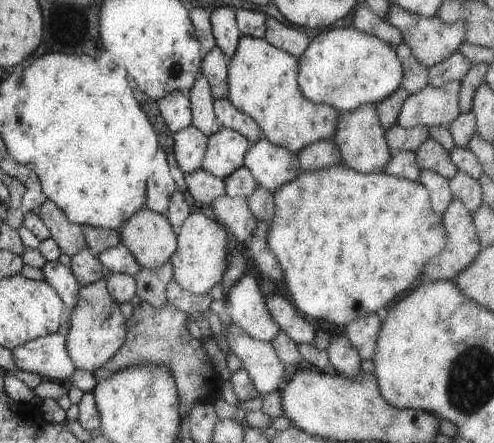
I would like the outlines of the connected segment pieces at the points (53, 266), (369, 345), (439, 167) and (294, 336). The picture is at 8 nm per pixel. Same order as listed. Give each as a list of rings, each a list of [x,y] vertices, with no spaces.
[[[46,261],[41,269],[44,273],[44,280],[53,285],[66,305],[74,308],[79,299],[78,293],[81,284],[75,279],[71,268],[59,261]]]
[[[378,308],[378,312],[372,312],[370,316],[364,316],[364,318],[357,318],[346,325],[345,337],[358,351],[362,360],[371,360],[376,351],[374,350],[376,338],[378,338],[378,330],[384,318],[386,318],[384,308]]]
[[[426,139],[415,152],[417,163],[422,169],[441,173],[449,179],[452,179],[459,171],[457,165],[450,160],[449,151],[437,140]]]
[[[272,294],[266,298],[266,304],[269,305],[273,319],[280,325],[281,331],[285,332],[297,345],[313,344],[317,333],[315,326],[312,326],[308,319],[302,320],[302,316],[284,296]]]

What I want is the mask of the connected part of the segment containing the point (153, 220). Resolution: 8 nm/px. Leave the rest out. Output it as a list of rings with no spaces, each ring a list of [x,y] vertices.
[[[145,208],[134,213],[122,224],[119,235],[121,243],[130,250],[141,267],[157,269],[168,263],[177,251],[177,230],[170,224],[165,214]]]

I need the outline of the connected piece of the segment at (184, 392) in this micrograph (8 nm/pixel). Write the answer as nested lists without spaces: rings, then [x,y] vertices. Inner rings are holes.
[[[142,301],[134,310],[131,318],[127,319],[130,323],[126,327],[124,346],[93,372],[94,378],[99,381],[109,377],[113,372],[134,365],[156,363],[164,365],[170,372],[174,372],[174,376],[178,376],[177,393],[178,396],[182,396],[182,412],[188,414],[191,406],[198,401],[213,402],[215,398],[218,398],[222,378],[216,373],[216,366],[207,356],[202,342],[190,336],[187,329],[188,315],[170,302],[161,307],[155,307],[148,301]]]

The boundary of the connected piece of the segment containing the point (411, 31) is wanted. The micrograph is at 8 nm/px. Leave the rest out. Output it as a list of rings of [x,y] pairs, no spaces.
[[[390,5],[386,20],[396,28],[401,29],[403,41],[410,47],[412,54],[423,67],[431,67],[445,61],[465,40],[465,21],[446,24],[436,17],[418,16],[408,9],[398,5]]]

